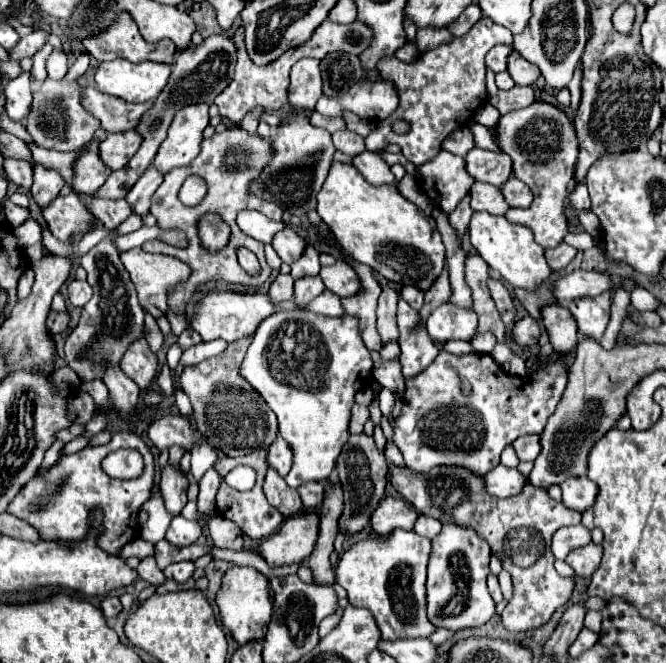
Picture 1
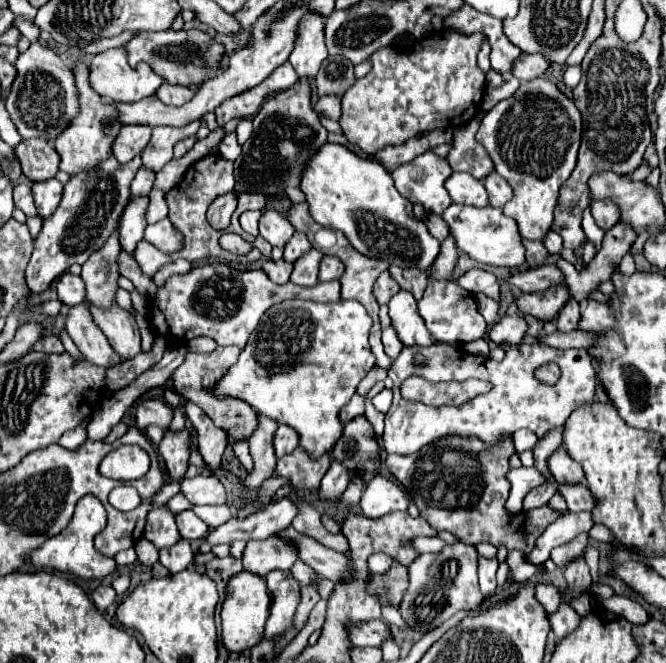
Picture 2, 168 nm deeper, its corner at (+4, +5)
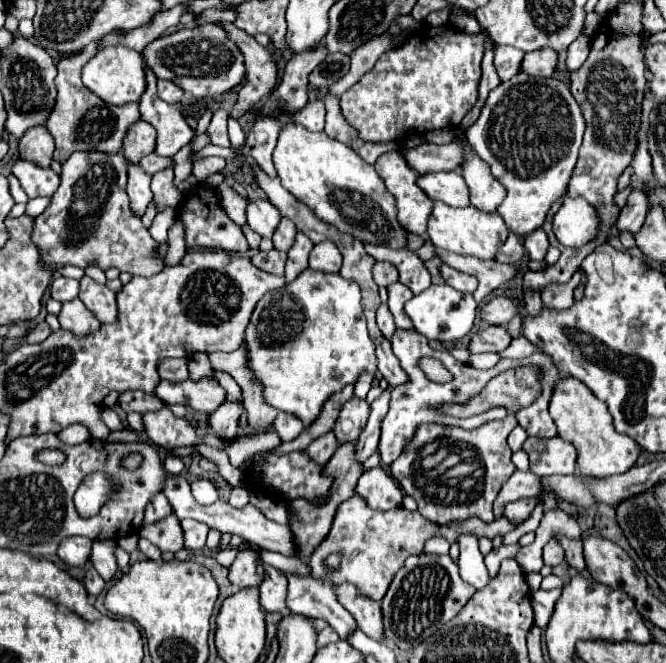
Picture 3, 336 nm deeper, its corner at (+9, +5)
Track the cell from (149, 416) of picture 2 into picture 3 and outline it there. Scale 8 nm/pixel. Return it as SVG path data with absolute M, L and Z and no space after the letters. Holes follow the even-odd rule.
M125 391L119 395L117 403L121 405L123 411L137 411L137 413L161 409L163 405L153 393L145 393L145 391Z

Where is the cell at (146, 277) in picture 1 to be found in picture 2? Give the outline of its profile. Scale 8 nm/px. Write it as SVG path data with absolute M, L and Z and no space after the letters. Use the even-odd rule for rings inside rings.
M144 197L142 201L134 201L134 205L130 205L130 209L126 209L126 213L122 215L120 245L128 255L134 255L136 243L142 237L142 223L146 223L144 219L146 207L148 207L148 197Z

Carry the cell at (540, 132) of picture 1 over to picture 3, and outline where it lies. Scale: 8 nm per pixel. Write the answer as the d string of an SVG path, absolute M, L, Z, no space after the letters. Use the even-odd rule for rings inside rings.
M521 71L517 73L517 77L499 83L489 93L479 119L467 131L467 141L477 151L477 155L489 163L493 177L501 181L501 185L507 189L507 197L497 207L497 213L503 217L511 233L525 237L531 231L539 229L551 205L567 195L567 187L569 187L573 167L577 163L577 151L581 145L583 131L585 131L585 119L581 115L581 109L573 99L567 83L559 79L531 77Z

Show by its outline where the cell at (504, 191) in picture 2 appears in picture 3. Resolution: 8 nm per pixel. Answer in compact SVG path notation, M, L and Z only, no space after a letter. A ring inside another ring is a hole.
M465 141L461 175L469 187L469 203L481 211L495 211L505 199L505 187L491 175L489 165Z

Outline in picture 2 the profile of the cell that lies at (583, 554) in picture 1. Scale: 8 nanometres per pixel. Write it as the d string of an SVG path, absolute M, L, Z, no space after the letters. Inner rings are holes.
M580 533L574 541L552 549L550 559L552 559L558 567L566 567L570 561L582 557L584 551L586 551L586 547L588 547L588 533Z

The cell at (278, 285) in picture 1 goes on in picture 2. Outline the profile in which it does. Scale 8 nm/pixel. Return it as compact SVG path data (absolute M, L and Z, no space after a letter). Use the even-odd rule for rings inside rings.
M270 259L270 261L266 261L266 263L262 265L262 269L264 269L264 273L270 277L270 281L282 285L282 283L286 283L286 281L290 279L292 263L288 263L288 261L284 261L284 259L280 259L280 261L272 261L272 259Z

